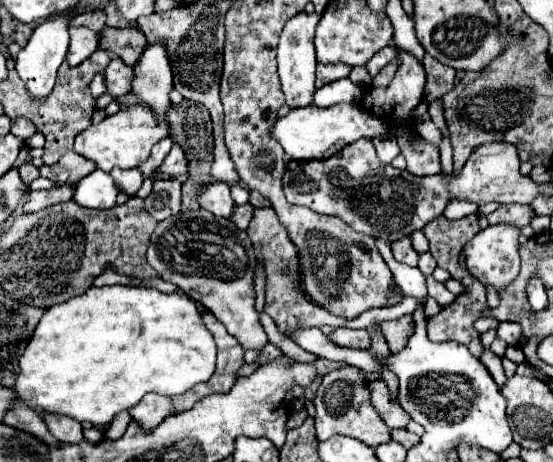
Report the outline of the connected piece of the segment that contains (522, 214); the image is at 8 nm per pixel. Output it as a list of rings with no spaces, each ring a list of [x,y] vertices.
[[[500,205],[494,213],[488,215],[488,221],[490,225],[508,223],[514,227],[524,227],[524,225],[530,225],[534,215],[536,213],[532,211],[530,205]]]

